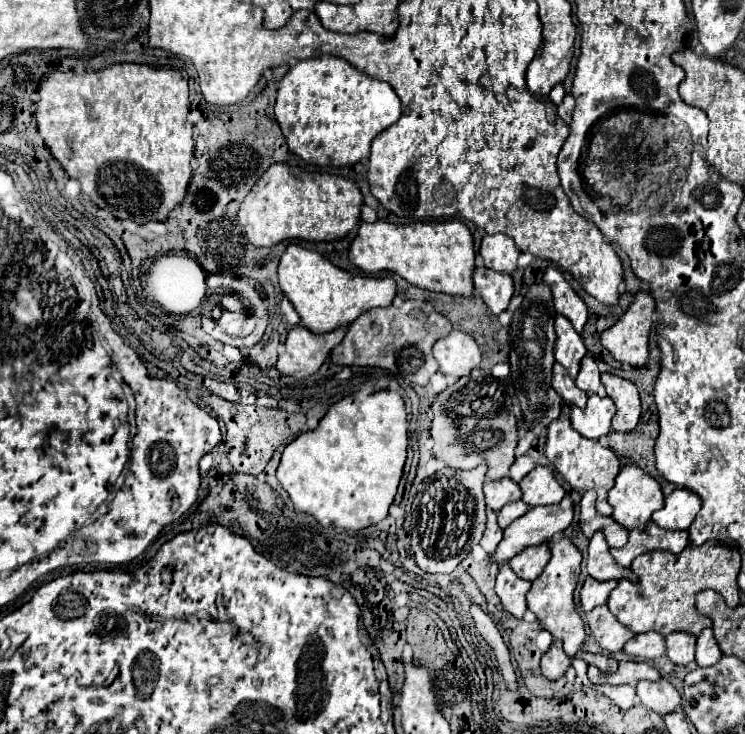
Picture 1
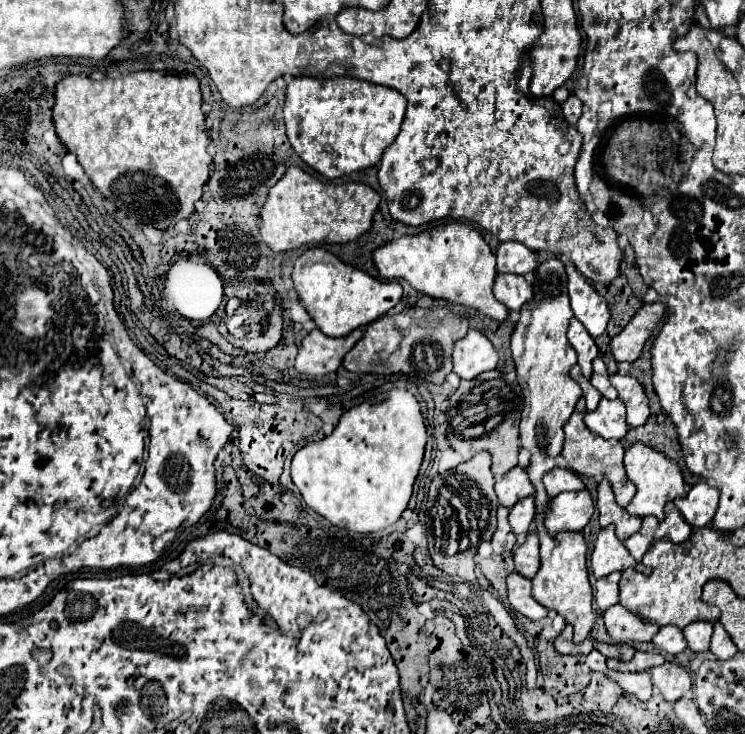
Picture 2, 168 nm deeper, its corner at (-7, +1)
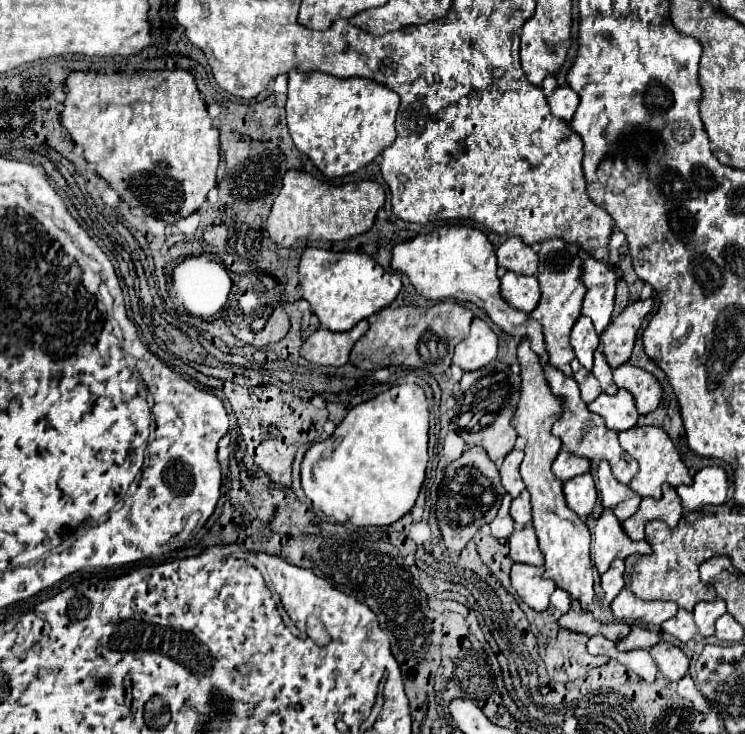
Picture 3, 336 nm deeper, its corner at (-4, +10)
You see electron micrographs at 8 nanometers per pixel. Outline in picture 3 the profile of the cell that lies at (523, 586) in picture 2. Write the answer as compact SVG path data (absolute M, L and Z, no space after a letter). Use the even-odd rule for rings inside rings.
M513 564L511 568L511 586L517 596L533 610L547 610L549 596L555 590L555 582L541 578L543 566Z

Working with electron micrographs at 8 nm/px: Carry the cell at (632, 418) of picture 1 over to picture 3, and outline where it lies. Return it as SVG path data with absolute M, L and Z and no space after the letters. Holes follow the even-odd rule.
M621 364L613 370L613 380L619 388L625 388L633 394L639 414L649 414L657 408L661 400L661 386L657 378L651 378L649 372L631 364Z

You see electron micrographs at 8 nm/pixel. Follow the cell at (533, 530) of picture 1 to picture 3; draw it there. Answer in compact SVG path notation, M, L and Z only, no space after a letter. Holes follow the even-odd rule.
M581 474L577 478L571 478L563 484L565 492L565 502L567 506L581 518L585 520L589 512L593 510L597 502L597 492L595 492L595 482L591 474Z

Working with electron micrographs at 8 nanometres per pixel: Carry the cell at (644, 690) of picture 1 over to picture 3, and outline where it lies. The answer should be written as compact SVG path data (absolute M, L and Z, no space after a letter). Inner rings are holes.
M659 642L649 650L653 656L659 672L669 680L669 682L679 682L687 670L689 670L689 658L673 644L669 642Z

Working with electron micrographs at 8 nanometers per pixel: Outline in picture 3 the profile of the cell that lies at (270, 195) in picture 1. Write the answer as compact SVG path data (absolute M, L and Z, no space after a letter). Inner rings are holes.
M287 170L283 176L283 188L273 200L265 228L269 238L279 246L293 246L299 240L347 240L373 226L375 214L383 202L385 190L377 182L363 180L359 184L329 186L313 178L309 172Z

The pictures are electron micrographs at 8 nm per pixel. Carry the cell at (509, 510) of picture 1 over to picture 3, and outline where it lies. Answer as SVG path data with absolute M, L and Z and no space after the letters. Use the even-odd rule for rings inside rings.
M523 490L517 498L513 498L511 516L519 528L525 526L527 522L531 522L531 504L529 504L529 492L527 490Z

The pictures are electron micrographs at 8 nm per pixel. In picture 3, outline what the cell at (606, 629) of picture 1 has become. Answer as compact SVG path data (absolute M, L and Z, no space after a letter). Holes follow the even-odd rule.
M621 590L619 596L611 602L611 610L617 622L625 622L631 626L659 626L677 612L677 604L645 602L637 598L631 590Z

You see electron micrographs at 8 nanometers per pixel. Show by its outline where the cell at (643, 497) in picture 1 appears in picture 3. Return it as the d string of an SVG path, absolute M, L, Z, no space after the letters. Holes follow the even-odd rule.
M645 426L645 428L631 428L631 430L625 430L625 432L619 432L619 442L621 442L621 448L633 458L637 460L639 464L639 472L637 476L633 478L633 482L629 484L629 488L633 492L637 492L641 498L655 498L659 500L661 498L661 486L665 482L669 482L673 488L681 486L681 484L691 484L693 478L689 476L687 472L687 466L681 462L671 438L661 430L661 428L651 428L651 426Z

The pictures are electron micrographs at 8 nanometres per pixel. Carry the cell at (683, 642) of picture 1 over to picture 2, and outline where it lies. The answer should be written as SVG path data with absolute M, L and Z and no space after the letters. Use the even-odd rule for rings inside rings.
M696 621L692 625L688 625L684 629L684 635L686 635L686 641L688 641L688 647L692 651L708 651L710 647L710 637L712 637L712 627L714 623L710 621Z

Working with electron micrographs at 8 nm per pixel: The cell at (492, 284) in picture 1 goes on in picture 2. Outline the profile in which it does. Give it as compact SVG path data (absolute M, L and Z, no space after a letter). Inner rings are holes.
M500 273L494 283L494 295L500 303L504 303L512 313L518 313L520 307L532 299L532 285L518 275Z

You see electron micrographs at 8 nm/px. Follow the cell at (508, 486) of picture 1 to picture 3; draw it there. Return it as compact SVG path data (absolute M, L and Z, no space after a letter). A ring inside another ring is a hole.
M513 450L505 456L503 464L499 466L499 474L501 474L501 484L507 490L507 494L511 494L513 498L519 496L525 490L525 484L519 476L519 464L523 460L523 452L521 450Z

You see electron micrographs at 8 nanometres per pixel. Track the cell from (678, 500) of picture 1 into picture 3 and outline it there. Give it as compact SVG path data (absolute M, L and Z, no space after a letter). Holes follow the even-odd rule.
M709 466L695 474L691 486L679 486L677 494L683 508L701 510L707 504L723 504L727 498L727 474L723 468Z

